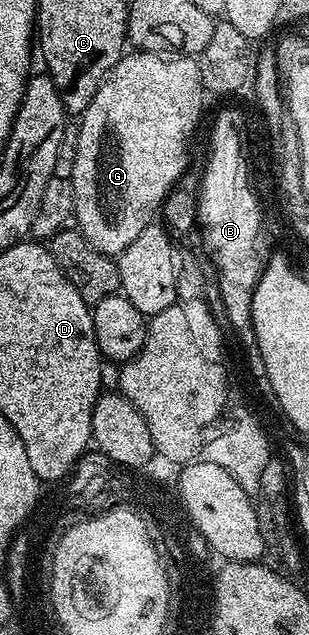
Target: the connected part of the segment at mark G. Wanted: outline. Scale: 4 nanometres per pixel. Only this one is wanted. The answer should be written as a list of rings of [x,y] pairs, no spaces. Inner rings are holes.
[[[149,50],[128,52],[125,53],[123,58],[120,58],[118,60],[118,64],[114,64],[114,68],[108,72],[107,76],[104,77],[104,79],[102,80],[102,84],[98,88],[98,92],[94,92],[94,100],[90,100],[90,104],[84,110],[84,113],[79,115],[78,122],[80,122],[80,131],[78,131],[76,134],[76,155],[74,155],[72,158],[72,172],[70,172],[74,204],[76,205],[75,225],[78,227],[80,233],[84,235],[84,238],[88,241],[88,243],[94,248],[98,248],[98,252],[102,252],[103,254],[107,254],[109,256],[119,256],[120,253],[126,248],[130,248],[130,244],[134,244],[134,240],[138,235],[140,235],[140,233],[142,232],[142,228],[153,225],[155,218],[152,217],[154,217],[155,214],[157,217],[157,215],[161,213],[162,207],[164,205],[164,197],[172,191],[172,187],[175,186],[181,178],[185,177],[187,170],[184,169],[186,169],[188,166],[188,141],[191,140],[192,133],[195,132],[196,125],[198,125],[200,122],[200,113],[202,113],[204,110],[204,98],[206,99],[206,91],[204,85],[202,84],[202,80],[200,79],[199,61],[197,61],[195,57],[189,56],[187,54],[173,53],[171,56],[169,56],[168,54],[155,54],[154,52],[150,52]]]

